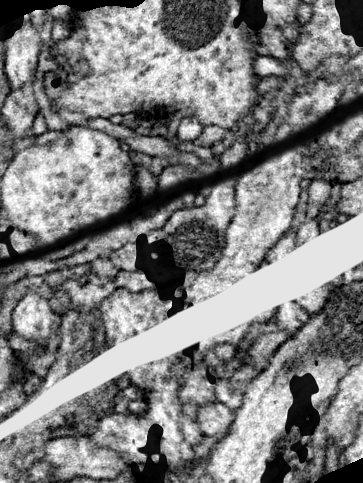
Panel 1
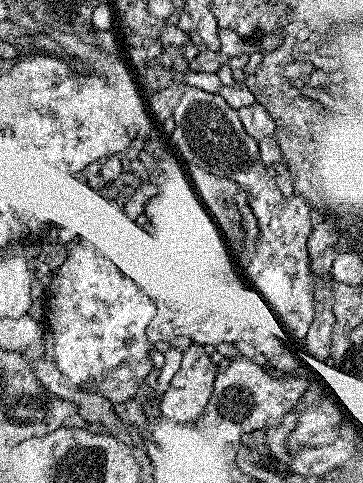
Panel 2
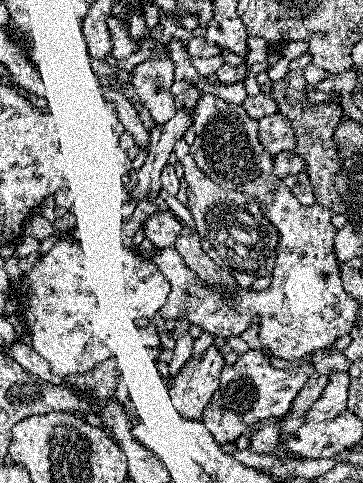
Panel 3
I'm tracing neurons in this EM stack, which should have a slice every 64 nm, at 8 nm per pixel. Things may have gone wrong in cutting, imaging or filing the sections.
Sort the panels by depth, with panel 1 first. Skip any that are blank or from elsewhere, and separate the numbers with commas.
1, 3, 2

